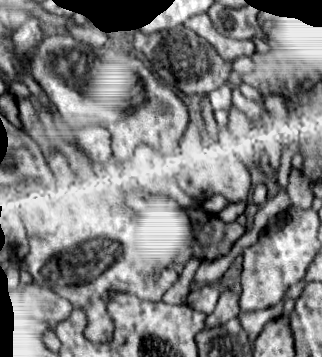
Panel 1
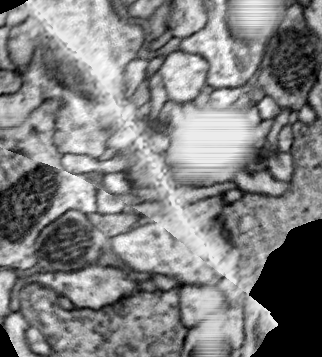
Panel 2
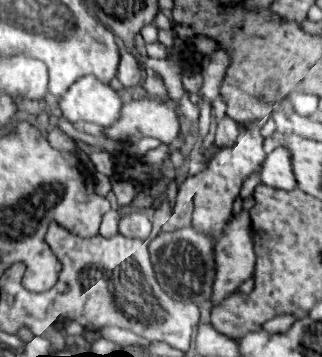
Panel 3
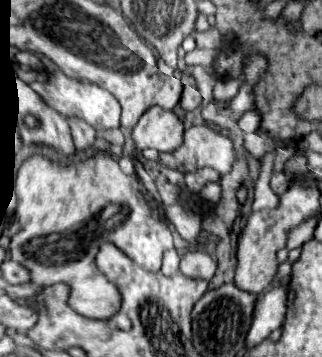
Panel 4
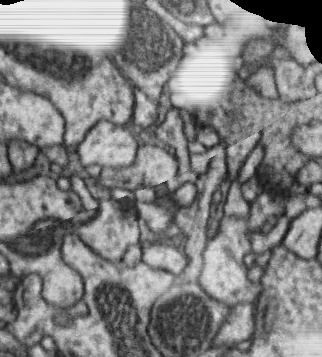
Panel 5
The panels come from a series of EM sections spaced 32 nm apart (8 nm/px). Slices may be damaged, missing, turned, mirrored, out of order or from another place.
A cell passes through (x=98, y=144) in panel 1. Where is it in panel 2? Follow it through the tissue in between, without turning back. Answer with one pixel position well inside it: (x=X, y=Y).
(x=188, y=18)

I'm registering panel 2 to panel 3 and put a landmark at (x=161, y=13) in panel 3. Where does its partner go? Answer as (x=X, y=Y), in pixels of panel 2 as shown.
(x=293, y=113)

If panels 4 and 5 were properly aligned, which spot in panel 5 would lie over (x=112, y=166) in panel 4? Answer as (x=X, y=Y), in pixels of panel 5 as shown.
(x=49, y=183)

